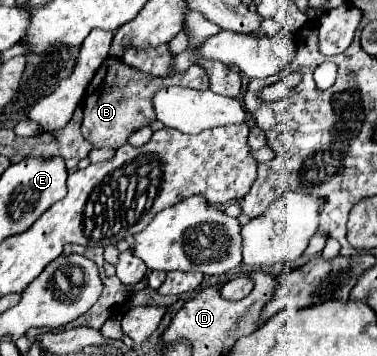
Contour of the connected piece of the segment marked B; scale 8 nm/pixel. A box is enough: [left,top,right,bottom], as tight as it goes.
[83,58,207,148]

